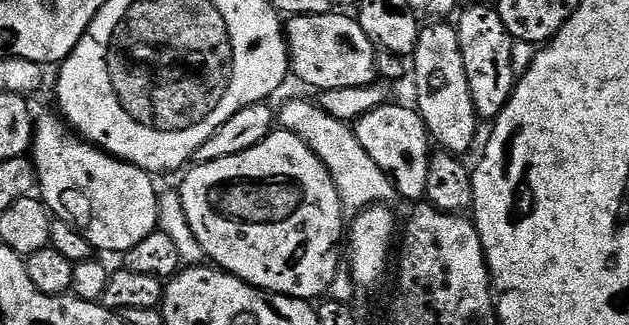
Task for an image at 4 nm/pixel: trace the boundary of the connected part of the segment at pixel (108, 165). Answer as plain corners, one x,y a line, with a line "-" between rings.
60,115
36,117
31,159
39,192
41,188
41,203
56,219
67,221
81,232
98,253
124,254
158,231
159,188
153,185
154,177
126,160
110,156
104,148
70,134

